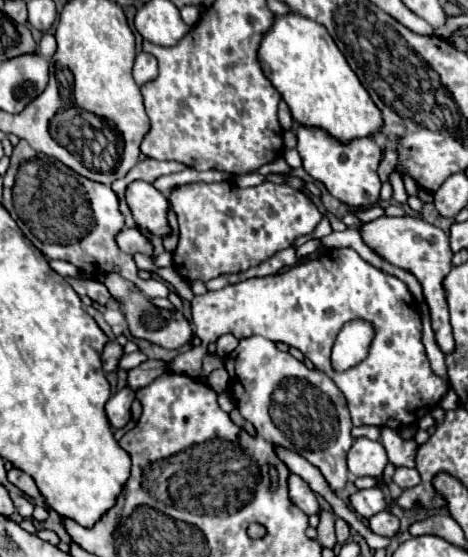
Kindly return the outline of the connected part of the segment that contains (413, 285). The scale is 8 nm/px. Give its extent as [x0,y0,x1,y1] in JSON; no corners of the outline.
[321,228,423,300]

